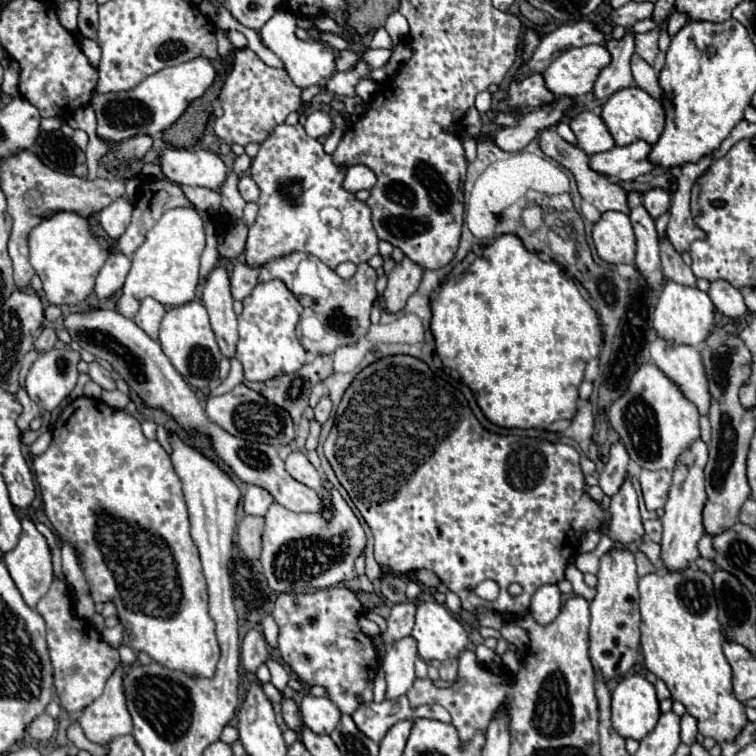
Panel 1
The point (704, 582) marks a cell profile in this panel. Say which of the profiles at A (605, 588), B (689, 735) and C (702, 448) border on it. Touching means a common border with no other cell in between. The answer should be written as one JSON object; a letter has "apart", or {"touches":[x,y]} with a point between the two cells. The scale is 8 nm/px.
{"A":{"touches":[639,617]},"B":{"touches":[696,720]},"C":{"touches":[680,569]}}

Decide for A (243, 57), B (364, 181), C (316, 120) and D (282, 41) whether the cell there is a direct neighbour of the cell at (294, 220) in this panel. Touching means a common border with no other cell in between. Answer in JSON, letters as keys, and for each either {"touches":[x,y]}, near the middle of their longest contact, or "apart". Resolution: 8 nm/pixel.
{"A":{"touches":[272,131]},"B":{"touches":[344,186]},"C":{"touches":[310,135]},"D":"apart"}

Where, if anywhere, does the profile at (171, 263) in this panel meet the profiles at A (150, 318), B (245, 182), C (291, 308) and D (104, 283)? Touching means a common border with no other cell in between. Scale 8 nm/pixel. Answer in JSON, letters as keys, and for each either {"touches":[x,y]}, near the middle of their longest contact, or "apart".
{"A":{"touches":[152,298]},"B":"apart","C":"apart","D":{"touches":[125,278]}}

